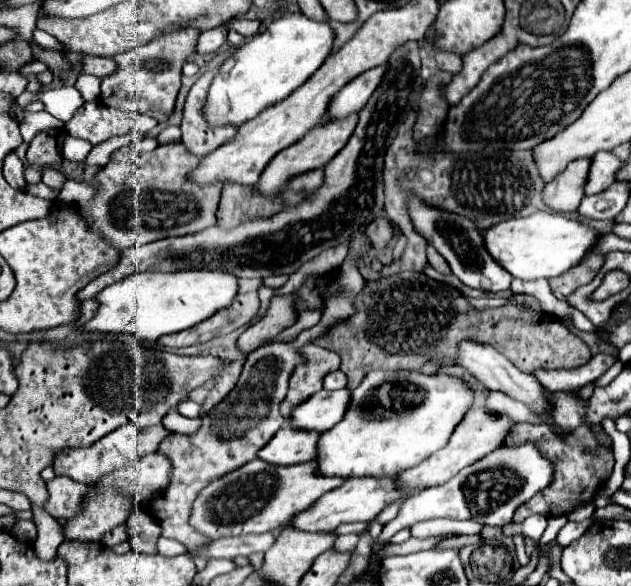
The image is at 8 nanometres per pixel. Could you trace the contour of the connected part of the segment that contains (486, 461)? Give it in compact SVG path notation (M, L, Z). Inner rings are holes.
M525 443L521 447L499 447L493 453L479 459L477 463L461 469L451 481L437 485L437 487L429 487L423 493L405 501L399 515L383 527L379 543L387 541L399 529L411 527L419 521L427 521L427 519L435 519L435 517L473 519L481 525L493 525L493 527L506 525L503 527L503 532L510 537L521 533L522 535L513 537L513 543L517 549L517 559L520 565L526 566L530 557L525 553L523 535L531 537L533 541L539 541L539 537L545 531L545 517L543 515L531 515L521 523L511 523L511 517L513 517L513 511L521 503L529 501L537 491L541 491L543 487L547 487L551 483L551 473L553 473L551 463L537 451L535 445Z

